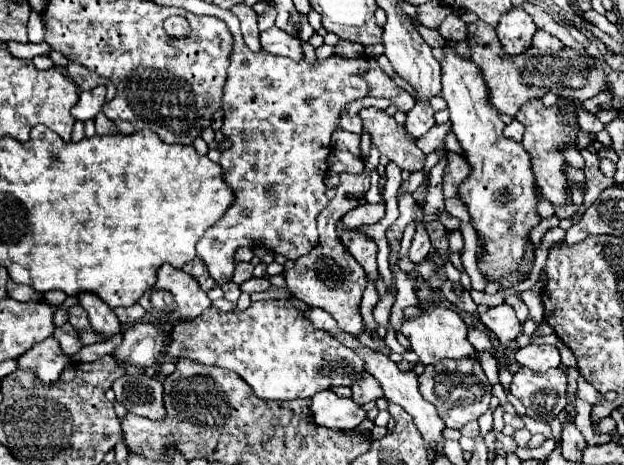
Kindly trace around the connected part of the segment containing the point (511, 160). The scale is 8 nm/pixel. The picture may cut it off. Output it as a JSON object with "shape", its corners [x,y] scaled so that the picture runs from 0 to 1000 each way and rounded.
{"shape":[[[713,99],[710,194],[707,206],[720,224],[726,284],[742,318],[742,335],[755,357],[755,374],[736,400],[732,422],[755,460],[764,512],[774,520],[774,546],[764,572],[777,598],[809,598],[835,568],[851,495],[867,477],[861,460],[864,400],[851,361],[851,335],[841,318],[806,292],[806,258],[780,215],[780,185],[768,163],[768,146],[748,125],[736,125],[723,99]]]}

